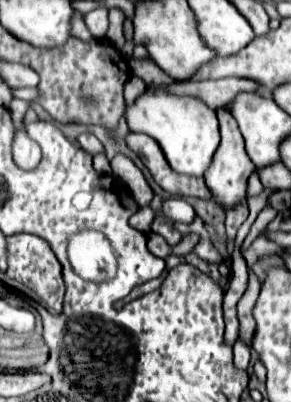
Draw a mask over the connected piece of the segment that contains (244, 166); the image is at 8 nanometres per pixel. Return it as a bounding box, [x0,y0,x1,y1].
[204,108,254,210]

